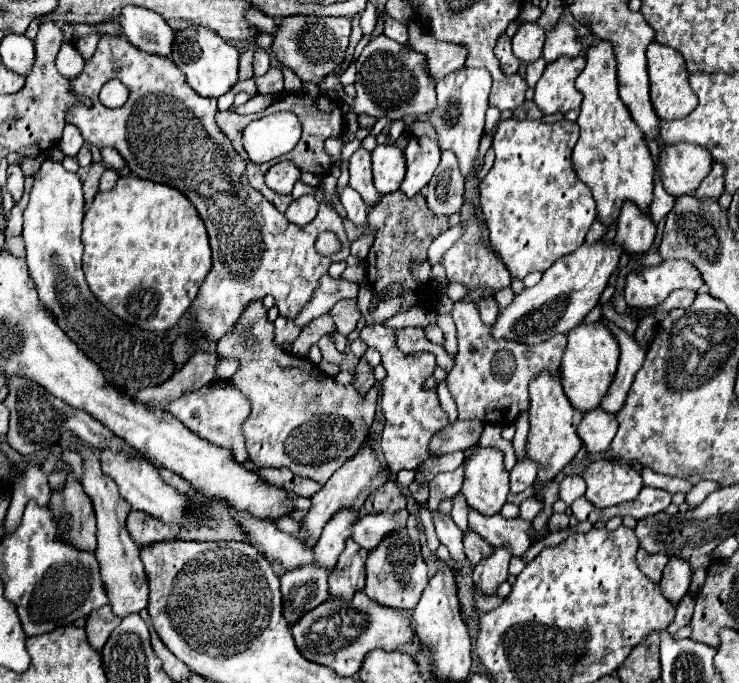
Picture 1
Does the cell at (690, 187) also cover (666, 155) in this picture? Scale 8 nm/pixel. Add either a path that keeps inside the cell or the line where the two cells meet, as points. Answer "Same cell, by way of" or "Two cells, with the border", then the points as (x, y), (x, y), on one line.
Same cell, by way of (681, 171)

